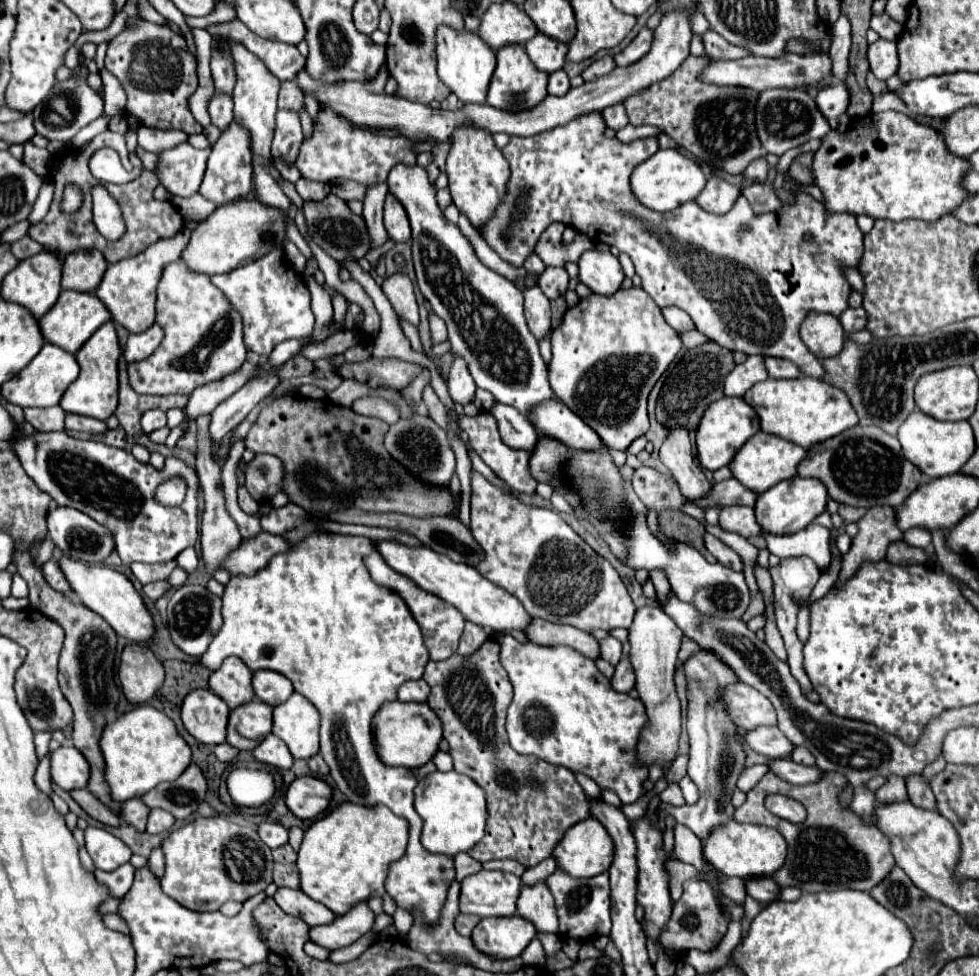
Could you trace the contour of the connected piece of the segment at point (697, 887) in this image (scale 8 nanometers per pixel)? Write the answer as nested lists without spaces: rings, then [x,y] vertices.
[[[695,878],[691,882],[685,882],[683,896],[679,902],[673,904],[671,920],[663,930],[665,946],[673,948],[679,956],[691,948],[709,952],[717,944],[717,940],[723,938],[725,932],[727,932],[727,918],[723,916],[719,904],[717,904],[715,892],[707,886],[707,882],[703,878]]]

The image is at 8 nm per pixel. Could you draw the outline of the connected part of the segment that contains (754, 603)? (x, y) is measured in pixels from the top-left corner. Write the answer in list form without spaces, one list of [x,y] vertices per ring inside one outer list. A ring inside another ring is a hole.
[[[761,594],[755,600],[751,600],[751,606],[743,614],[743,622],[749,622],[749,618],[753,618],[757,614],[763,614],[763,598],[761,598]]]

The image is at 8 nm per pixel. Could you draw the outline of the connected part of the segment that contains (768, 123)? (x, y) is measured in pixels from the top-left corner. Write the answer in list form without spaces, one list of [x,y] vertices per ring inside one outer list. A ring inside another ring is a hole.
[[[775,88],[775,90],[763,90],[759,94],[759,102],[757,102],[757,132],[759,132],[759,140],[763,144],[763,148],[767,152],[773,154],[783,154],[793,146],[799,146],[803,138],[823,138],[827,136],[827,132],[831,130],[829,122],[823,118],[823,114],[819,112],[813,96],[807,90],[787,90],[787,88]],[[797,122],[803,122],[803,130],[801,132],[793,132],[793,126]]]

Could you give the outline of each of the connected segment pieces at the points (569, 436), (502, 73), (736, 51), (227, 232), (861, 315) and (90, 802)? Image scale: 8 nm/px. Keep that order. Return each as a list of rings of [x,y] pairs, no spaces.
[[[545,402],[535,410],[535,418],[531,418],[531,422],[539,432],[559,438],[573,450],[607,450],[615,466],[621,468],[625,464],[625,452],[605,446],[595,430],[591,430],[591,426],[587,426],[577,414],[567,410],[563,402]]]
[[[503,46],[503,50],[497,50],[497,68],[493,72],[485,102],[499,110],[527,110],[547,96],[547,76],[547,72],[539,70],[529,60],[523,46]]]
[[[707,30],[703,34],[703,44],[705,44],[705,52],[711,60],[739,60],[745,56],[751,56],[751,52],[747,48],[733,46],[731,42],[721,38],[713,30]]]
[[[239,200],[235,204],[219,206],[207,220],[199,222],[193,230],[187,248],[181,252],[181,260],[189,270],[199,274],[225,274],[235,270],[239,264],[261,258],[271,252],[273,246],[285,244],[283,214],[277,208],[263,206],[255,200]]]
[[[847,308],[841,316],[841,326],[845,332],[859,332],[859,330],[865,330],[867,326],[867,312],[863,308]]]
[[[81,788],[81,790],[71,790],[69,792],[71,798],[95,820],[99,820],[101,824],[107,824],[107,826],[119,826],[121,820],[119,816],[109,808],[105,806],[99,798],[95,798],[87,788]]]

